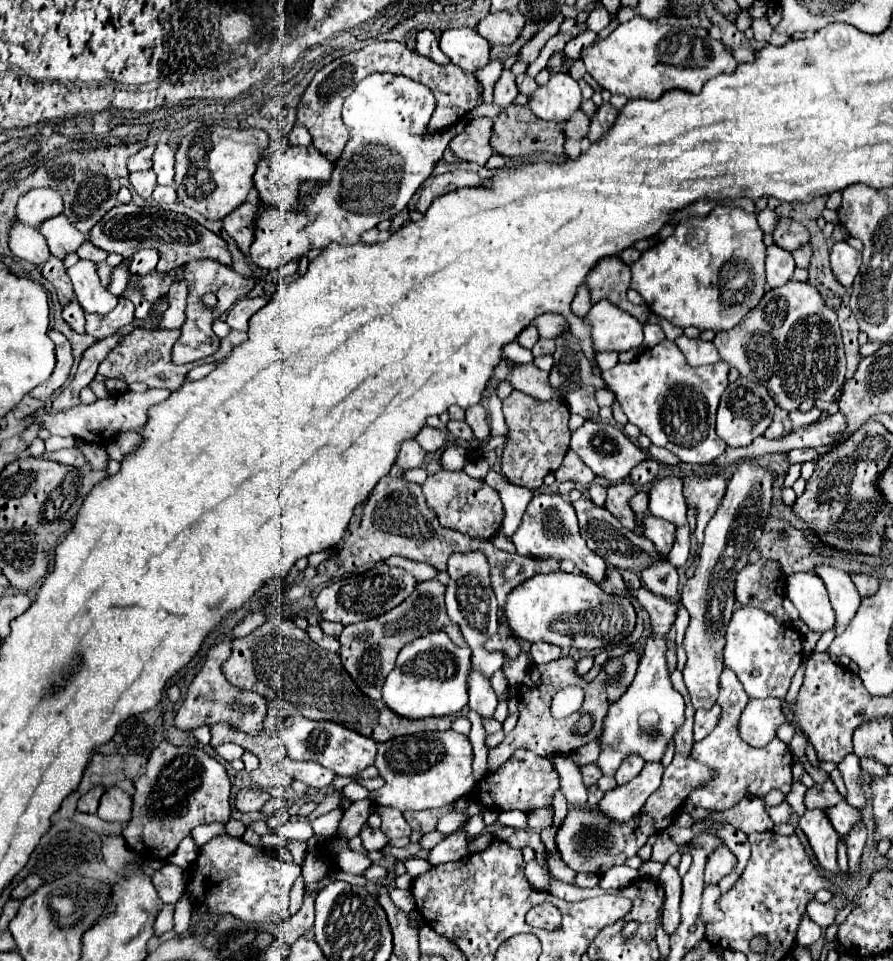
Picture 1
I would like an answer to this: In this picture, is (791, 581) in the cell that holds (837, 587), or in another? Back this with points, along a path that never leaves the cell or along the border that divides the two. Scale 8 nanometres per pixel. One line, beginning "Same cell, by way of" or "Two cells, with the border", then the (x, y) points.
Two cells, with the border (811, 571), (816, 576), (819, 576), (819, 579), (822, 579), (824, 586), (826, 586), (827, 595), (835, 612), (835, 626)

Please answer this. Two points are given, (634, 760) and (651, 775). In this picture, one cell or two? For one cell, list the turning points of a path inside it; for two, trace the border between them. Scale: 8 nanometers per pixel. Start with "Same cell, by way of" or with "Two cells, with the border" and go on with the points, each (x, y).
Two cells, with the border (617, 785), (627, 784), (632, 778), (636, 778), (636, 776), (638, 776), (638, 774), (642, 771), (642, 768), (644, 767), (646, 760)

